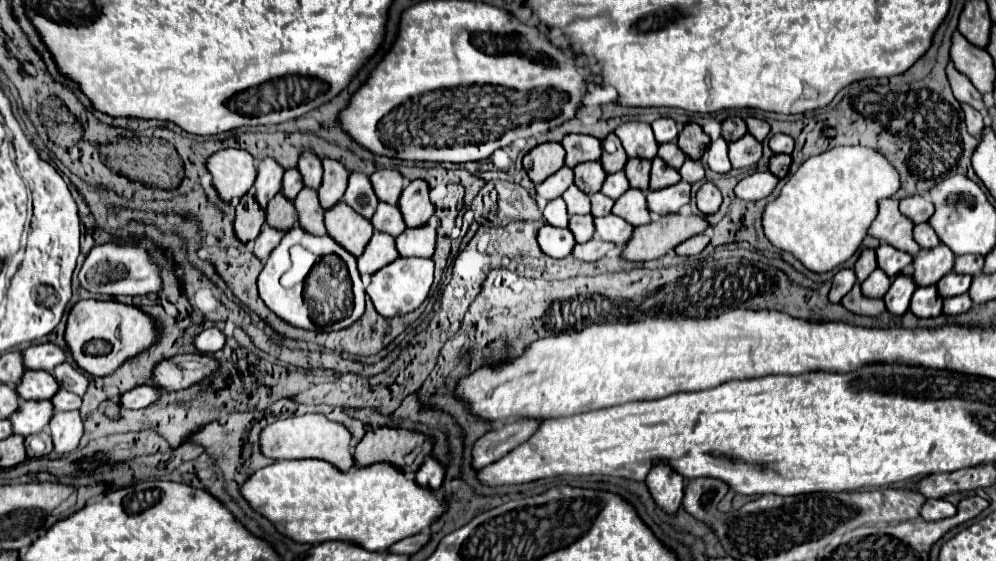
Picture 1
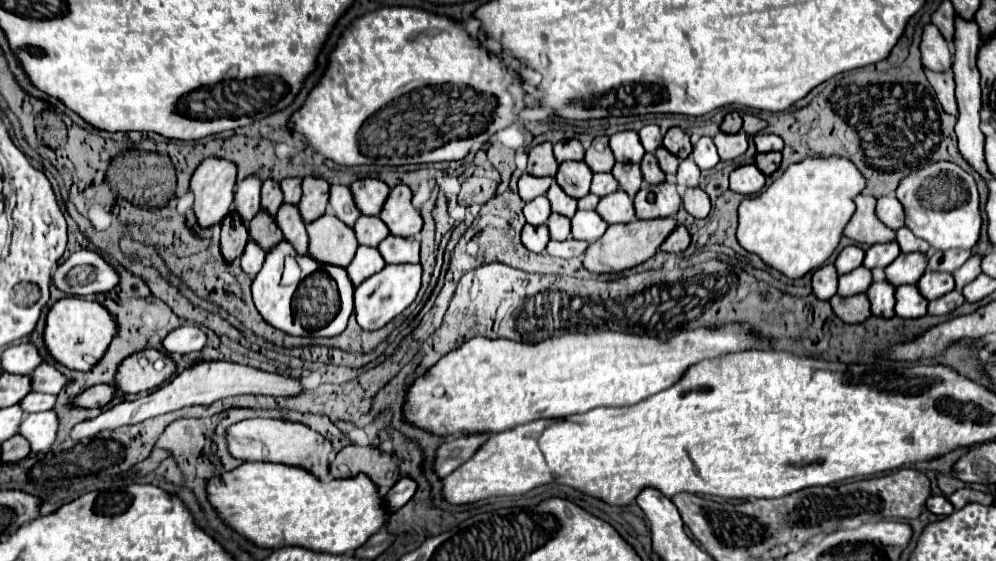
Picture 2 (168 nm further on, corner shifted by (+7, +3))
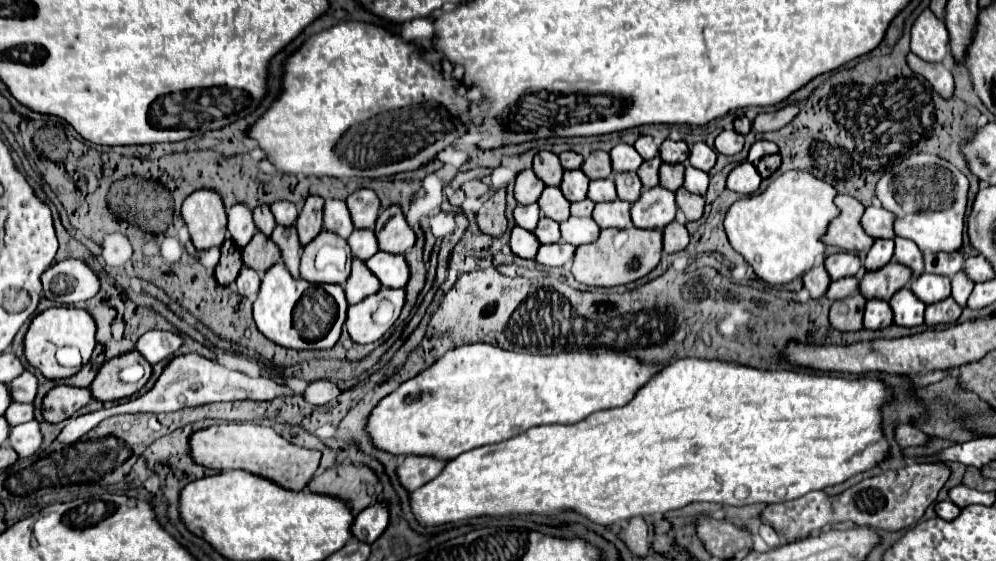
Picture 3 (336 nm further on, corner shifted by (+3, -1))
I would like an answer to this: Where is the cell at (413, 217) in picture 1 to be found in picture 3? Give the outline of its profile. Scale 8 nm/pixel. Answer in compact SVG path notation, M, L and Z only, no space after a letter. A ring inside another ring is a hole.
M393 204L379 214L375 234L379 240L379 250L389 254L405 254L407 250L413 248L417 240L399 204Z

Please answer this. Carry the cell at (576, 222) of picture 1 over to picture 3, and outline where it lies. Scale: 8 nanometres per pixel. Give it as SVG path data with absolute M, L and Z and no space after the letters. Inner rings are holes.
M545 216L539 220L539 224L537 224L537 228L535 228L533 232L535 232L535 236L537 236L537 240L539 240L541 244L555 244L555 242L561 240L559 222L549 220L549 218L545 218Z

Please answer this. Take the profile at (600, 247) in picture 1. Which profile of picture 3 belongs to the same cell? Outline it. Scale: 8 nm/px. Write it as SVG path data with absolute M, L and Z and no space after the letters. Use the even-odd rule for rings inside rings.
M555 242L555 244L545 244L539 248L535 260L543 266L563 266L573 260L575 246L567 242Z

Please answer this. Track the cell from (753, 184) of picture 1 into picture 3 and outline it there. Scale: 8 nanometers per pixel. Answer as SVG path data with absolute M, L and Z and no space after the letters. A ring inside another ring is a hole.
M743 162L727 176L727 188L739 194L753 194L761 184L761 176L751 162Z

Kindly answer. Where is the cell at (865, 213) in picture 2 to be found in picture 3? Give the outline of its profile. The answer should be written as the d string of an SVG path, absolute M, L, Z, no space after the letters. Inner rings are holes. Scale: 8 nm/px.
M837 196L835 204L841 208L841 214L829 224L829 232L823 238L827 246L837 246L847 252L867 252L875 238L861 228L861 216L865 206L853 196Z

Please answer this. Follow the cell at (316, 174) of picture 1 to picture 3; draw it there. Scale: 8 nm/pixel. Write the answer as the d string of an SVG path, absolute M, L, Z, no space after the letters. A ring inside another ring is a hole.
M289 200L273 202L271 204L271 212L273 212L277 224L283 224L283 226L291 226L297 220L297 216L299 216L297 206L293 202L289 202Z

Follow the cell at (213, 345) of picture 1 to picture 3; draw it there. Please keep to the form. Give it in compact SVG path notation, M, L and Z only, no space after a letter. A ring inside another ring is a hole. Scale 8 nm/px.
M151 330L137 340L135 350L139 350L151 364L157 364L177 354L181 346L183 346L183 338L179 334L165 330Z

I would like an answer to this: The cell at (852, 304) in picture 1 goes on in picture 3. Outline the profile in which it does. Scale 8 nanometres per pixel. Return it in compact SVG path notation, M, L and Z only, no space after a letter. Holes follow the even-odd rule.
M855 292L853 296L845 300L837 300L831 306L829 312L829 322L835 330L841 332L851 332L851 330L861 330L863 328L863 312L865 312L865 296L861 292Z

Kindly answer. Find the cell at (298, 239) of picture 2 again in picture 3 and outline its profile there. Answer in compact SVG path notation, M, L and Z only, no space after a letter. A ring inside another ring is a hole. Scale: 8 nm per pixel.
M275 226L271 240L279 246L281 260L289 268L291 276L297 278L299 276L299 260L301 260L301 252L303 252L303 246L301 246L299 236L297 236L297 228L295 226L291 226L291 228Z

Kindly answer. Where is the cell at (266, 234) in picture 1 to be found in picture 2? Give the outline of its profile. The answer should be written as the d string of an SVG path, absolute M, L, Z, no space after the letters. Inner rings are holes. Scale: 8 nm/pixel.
M249 240L247 246L245 246L245 252L241 256L243 272L249 278L255 278L257 272L261 270L261 266L263 266L263 260L265 260L265 252L261 248L257 248L257 244L253 244L253 240Z

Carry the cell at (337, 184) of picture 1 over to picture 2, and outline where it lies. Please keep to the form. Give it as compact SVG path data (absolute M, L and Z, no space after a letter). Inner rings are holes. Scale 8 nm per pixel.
M307 176L307 178L303 178L301 188L303 188L303 196L301 196L297 208L301 212L303 222L309 224L325 214L327 200L329 200L329 184L323 178Z

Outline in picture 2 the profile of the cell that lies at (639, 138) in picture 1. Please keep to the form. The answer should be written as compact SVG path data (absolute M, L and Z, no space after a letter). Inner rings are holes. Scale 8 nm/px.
M633 130L613 134L609 140L609 146L611 146L617 162L639 162L645 154L645 150L641 148L639 136Z

